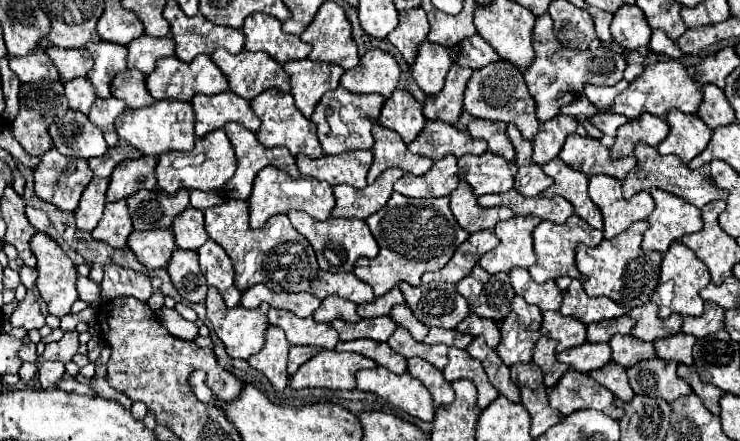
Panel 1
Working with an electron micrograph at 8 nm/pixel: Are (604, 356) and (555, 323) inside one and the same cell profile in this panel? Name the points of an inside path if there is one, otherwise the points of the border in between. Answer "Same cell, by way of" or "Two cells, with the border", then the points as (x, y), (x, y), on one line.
Two cells, with the border (556, 353), (566, 351), (567, 349), (571, 349), (571, 347), (578, 347), (579, 345), (584, 345), (587, 341)

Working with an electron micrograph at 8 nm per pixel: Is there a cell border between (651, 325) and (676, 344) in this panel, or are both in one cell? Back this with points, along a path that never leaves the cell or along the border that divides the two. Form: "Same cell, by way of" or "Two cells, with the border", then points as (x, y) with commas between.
Two cells, with the border (653, 342), (655, 342), (657, 339), (670, 337), (671, 335), (676, 335), (677, 333), (682, 332)

